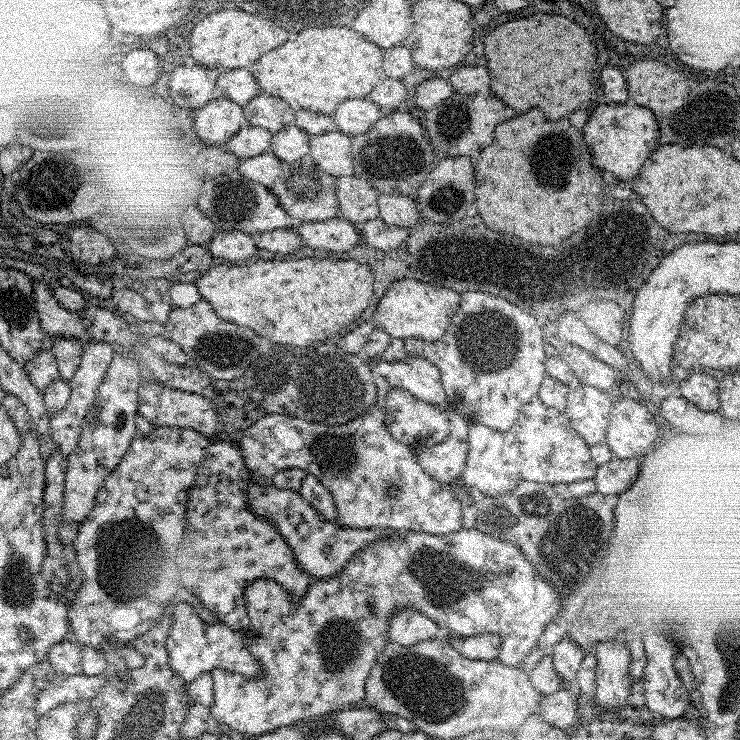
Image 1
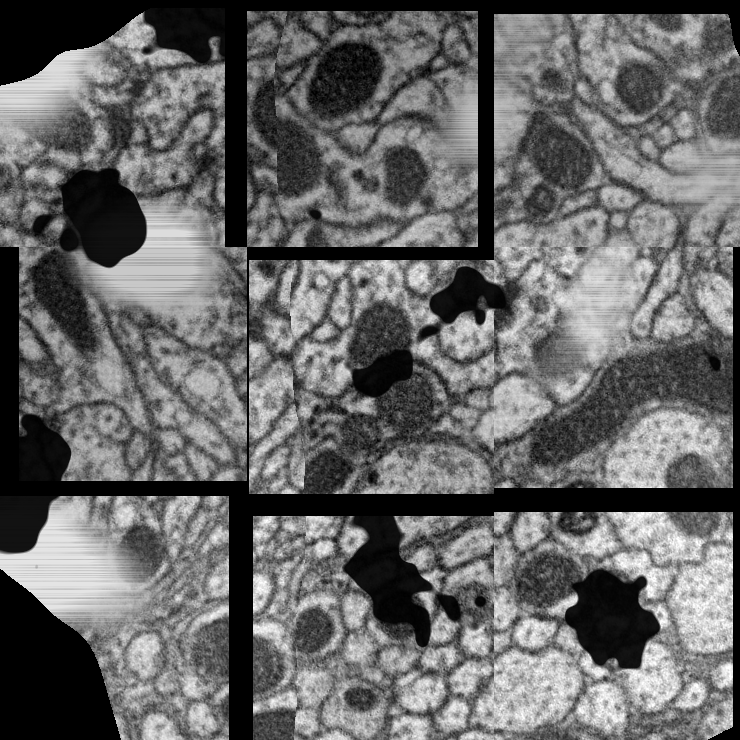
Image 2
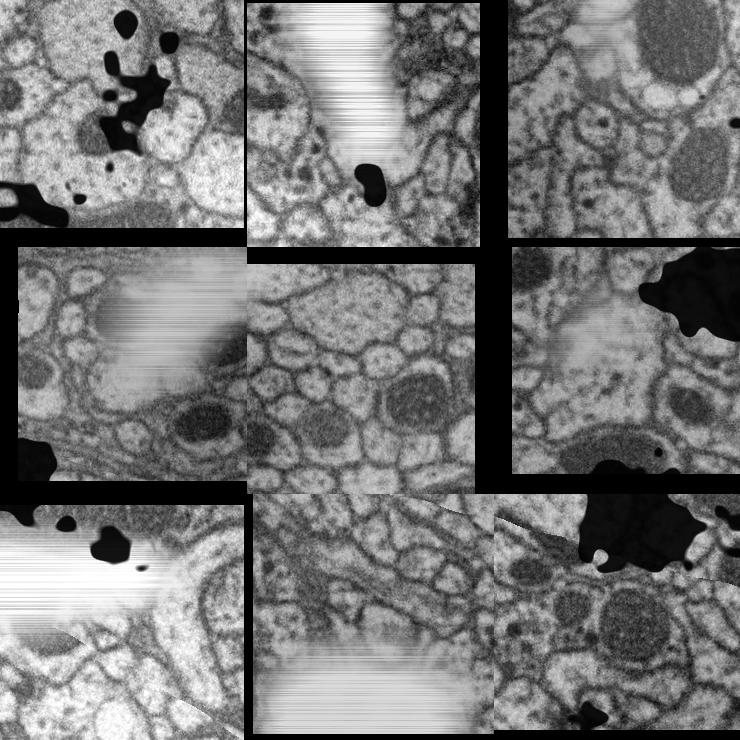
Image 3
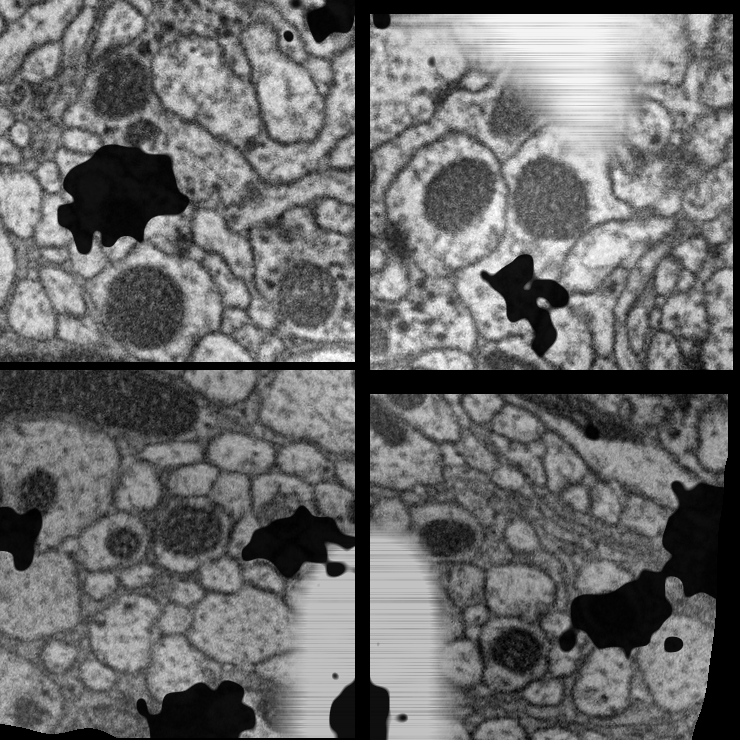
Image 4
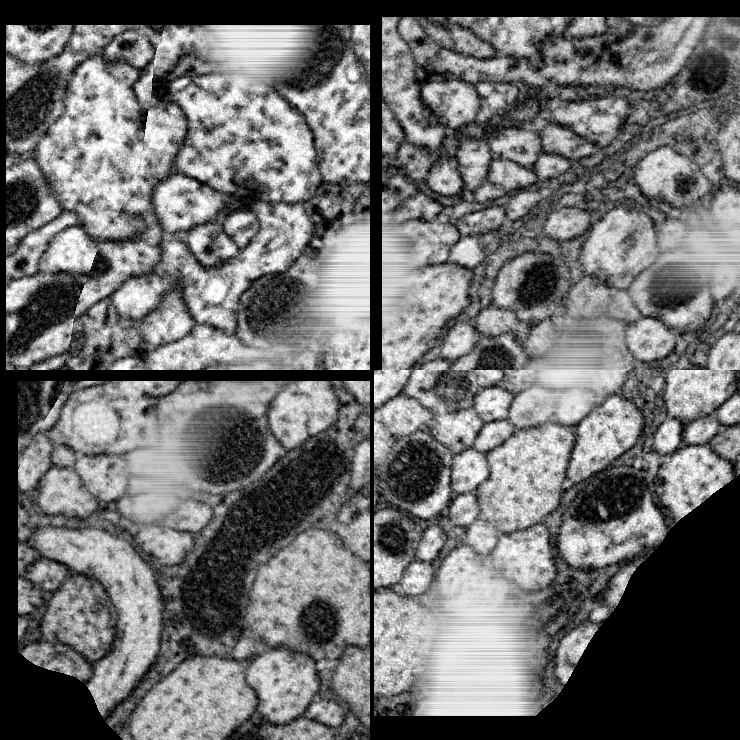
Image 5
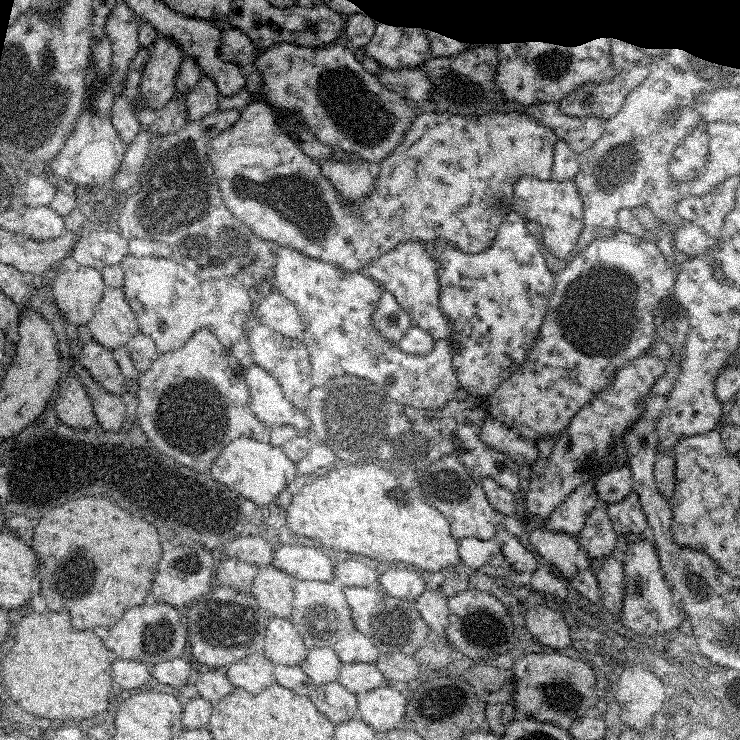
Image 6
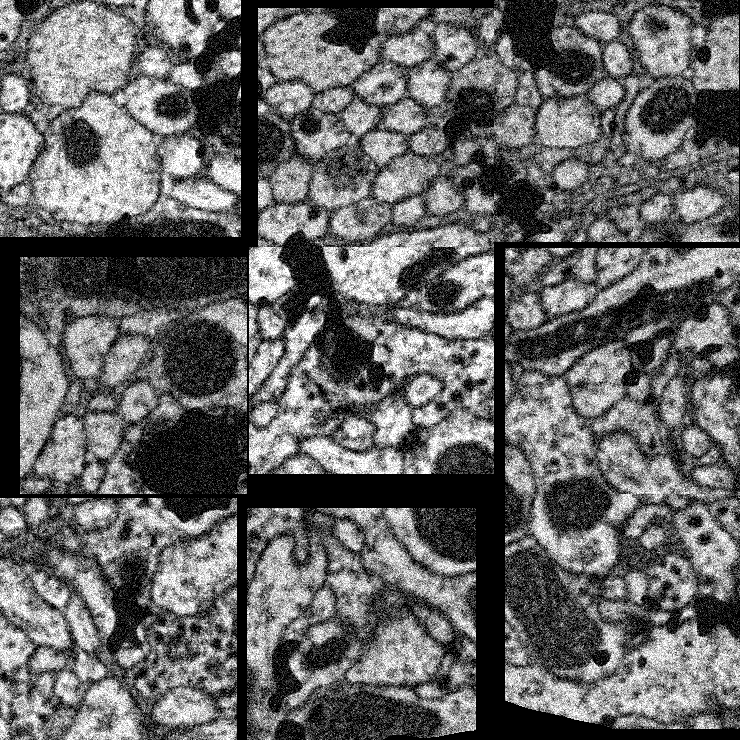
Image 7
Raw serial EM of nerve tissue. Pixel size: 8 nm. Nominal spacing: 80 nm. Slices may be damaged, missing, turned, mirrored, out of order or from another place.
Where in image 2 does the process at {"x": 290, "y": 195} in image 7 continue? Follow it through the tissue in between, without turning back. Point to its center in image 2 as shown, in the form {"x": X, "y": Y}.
{"x": 498, "y": 557}

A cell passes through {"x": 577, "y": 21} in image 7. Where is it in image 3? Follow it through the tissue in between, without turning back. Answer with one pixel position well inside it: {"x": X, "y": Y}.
{"x": 82, "y": 282}

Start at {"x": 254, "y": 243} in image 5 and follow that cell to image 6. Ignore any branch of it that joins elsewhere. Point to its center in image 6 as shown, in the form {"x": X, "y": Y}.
{"x": 337, "y": 307}

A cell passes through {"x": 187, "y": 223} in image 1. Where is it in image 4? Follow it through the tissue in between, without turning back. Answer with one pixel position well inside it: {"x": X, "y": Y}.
{"x": 391, "y": 514}

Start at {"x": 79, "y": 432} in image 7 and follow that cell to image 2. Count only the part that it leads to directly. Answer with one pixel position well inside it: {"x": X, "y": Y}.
{"x": 654, "y": 225}

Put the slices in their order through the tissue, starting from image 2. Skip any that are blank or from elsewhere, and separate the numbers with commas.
2, 1, 6, 5, 3, 4, 7

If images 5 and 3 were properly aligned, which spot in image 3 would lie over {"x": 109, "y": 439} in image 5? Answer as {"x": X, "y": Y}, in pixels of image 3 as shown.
{"x": 117, "y": 704}

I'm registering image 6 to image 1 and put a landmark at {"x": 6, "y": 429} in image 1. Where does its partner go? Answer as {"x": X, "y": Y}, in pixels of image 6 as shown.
{"x": 678, "y": 470}

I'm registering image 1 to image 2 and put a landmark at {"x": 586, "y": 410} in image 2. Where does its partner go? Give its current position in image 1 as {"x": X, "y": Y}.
{"x": 487, "y": 278}

